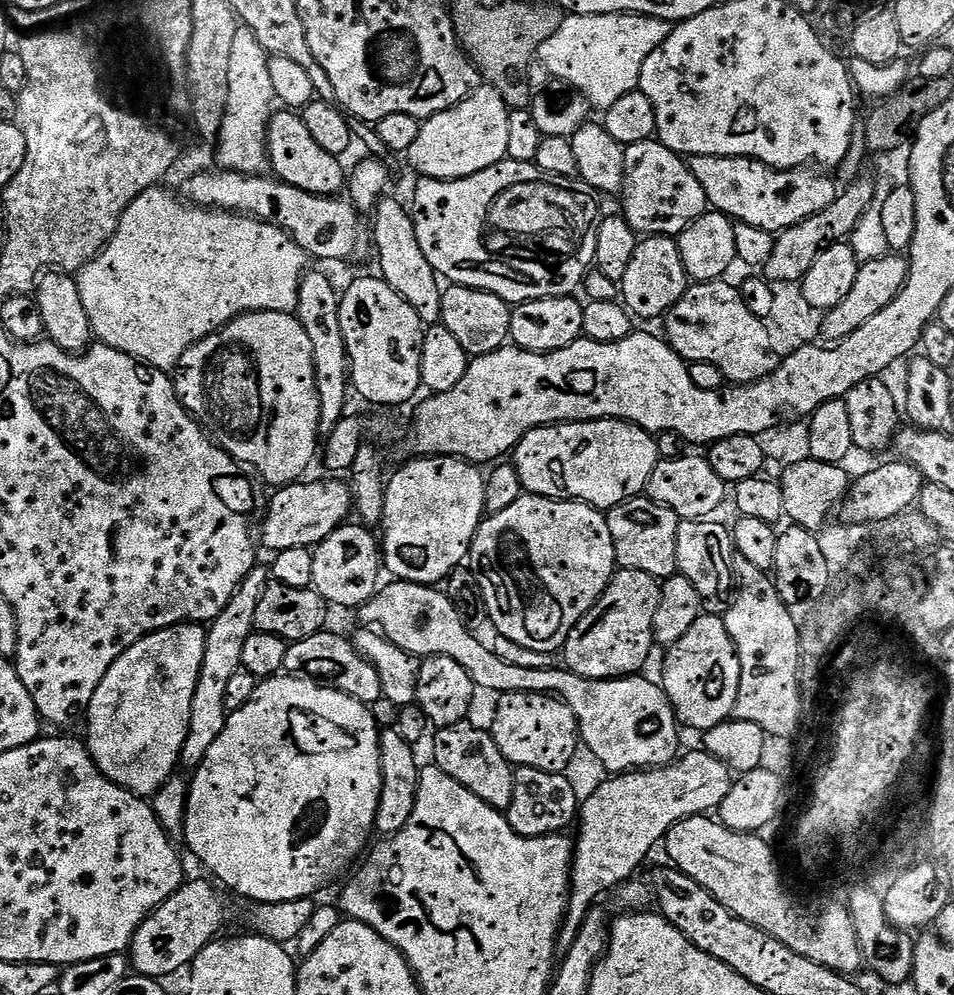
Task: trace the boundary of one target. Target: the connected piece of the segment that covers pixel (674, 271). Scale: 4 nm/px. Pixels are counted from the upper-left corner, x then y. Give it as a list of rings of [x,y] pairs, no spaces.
[[[645,236],[634,250],[634,259],[626,270],[626,278],[618,281],[618,292],[622,303],[633,317],[652,320],[667,316],[690,286],[686,270],[682,266],[682,254],[676,240],[670,236]]]

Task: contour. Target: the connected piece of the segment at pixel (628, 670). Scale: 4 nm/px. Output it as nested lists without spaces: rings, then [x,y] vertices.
[[[620,568],[612,576],[606,590],[594,602],[594,606],[570,630],[562,649],[563,667],[568,671],[578,674],[582,678],[591,680],[618,680],[622,676],[635,676],[641,671],[640,667],[648,660],[648,655],[654,649],[654,613],[658,610],[660,601],[661,581],[650,574],[642,574],[642,570]]]

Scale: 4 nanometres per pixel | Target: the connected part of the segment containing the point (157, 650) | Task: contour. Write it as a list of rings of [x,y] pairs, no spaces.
[[[194,623],[175,624],[172,628],[163,628],[157,632],[151,632],[149,636],[143,636],[134,646],[130,646],[120,655],[120,659],[115,660],[106,670],[106,678],[98,682],[98,690],[94,690],[94,698],[88,703],[86,717],[88,716],[88,740],[86,747],[92,760],[102,770],[106,778],[110,778],[118,786],[130,790],[135,796],[151,798],[158,789],[177,771],[180,764],[180,751],[186,742],[186,734],[190,726],[190,702],[194,698],[194,690],[198,686],[198,674],[202,670],[202,658],[206,654],[206,632],[201,625]]]

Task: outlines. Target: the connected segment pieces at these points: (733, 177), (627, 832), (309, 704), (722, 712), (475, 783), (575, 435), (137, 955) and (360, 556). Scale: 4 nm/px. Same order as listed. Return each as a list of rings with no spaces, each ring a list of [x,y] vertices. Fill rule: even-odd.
[[[689,156],[687,157],[687,161],[688,168],[694,174],[694,178],[698,178],[698,182],[702,182],[702,190],[706,190],[706,198],[708,199],[709,205],[711,205],[715,211],[721,212],[724,216],[732,217],[733,221],[741,224],[749,224],[750,226],[758,226],[758,230],[766,230],[773,234],[785,232],[787,228],[794,227],[798,222],[802,222],[814,214],[826,210],[826,206],[830,206],[835,202],[838,195],[838,187],[836,188],[835,182],[832,181],[830,177],[823,176],[823,174],[828,174],[812,166],[805,166],[802,168],[771,168],[762,162],[753,160],[751,156]]]
[[[697,750],[697,752],[685,751],[683,755],[672,761],[671,764],[663,764],[660,768],[646,768],[643,770],[637,770],[635,772],[622,772],[619,774],[609,775],[602,782],[602,786],[598,786],[598,790],[594,790],[594,794],[590,794],[590,798],[583,800],[578,813],[578,829],[580,833],[574,836],[574,851],[572,853],[572,886],[568,889],[568,909],[564,915],[564,921],[560,927],[560,933],[556,939],[556,951],[563,954],[570,950],[570,946],[574,946],[574,938],[578,938],[578,930],[582,926],[582,922],[587,918],[589,912],[593,908],[597,907],[599,896],[604,896],[608,891],[619,889],[621,886],[629,883],[633,879],[632,876],[640,867],[644,864],[644,859],[651,854],[652,851],[657,851],[658,845],[663,841],[664,835],[678,822],[682,822],[686,818],[691,816],[702,816],[705,814],[712,814],[719,809],[722,798],[726,798],[726,794],[730,794],[732,789],[732,781],[734,779],[734,773],[732,769],[726,767],[718,758],[714,758],[710,753],[703,750]]]
[[[277,674],[261,679],[254,690],[254,698],[250,698],[250,702],[242,706],[242,710],[229,715],[222,734],[218,734],[214,746],[206,750],[206,758],[202,758],[200,765],[191,773],[183,843],[188,843],[189,850],[213,872],[211,875],[221,885],[224,883],[230,891],[245,896],[248,902],[281,904],[291,900],[306,900],[315,897],[315,892],[322,891],[331,880],[338,879],[344,871],[347,873],[361,859],[362,853],[369,847],[368,839],[372,834],[374,835],[383,788],[380,734],[381,729],[372,717],[371,707],[342,694],[336,688],[329,688],[323,683],[303,676],[287,674]]]
[[[702,614],[667,652],[662,687],[676,712],[677,721],[685,729],[697,728],[697,733],[703,734],[729,719],[738,698],[740,668],[735,644],[723,619],[716,614]]]
[[[469,722],[452,724],[449,728],[436,728],[432,740],[432,756],[435,767],[440,768],[454,782],[462,782],[466,790],[478,794],[482,802],[491,808],[506,810],[510,806],[510,798],[514,798],[513,765],[498,750],[491,731],[487,727],[475,728]]]
[[[626,420],[546,424],[520,439],[514,449],[514,463],[525,493],[551,500],[579,500],[591,508],[607,510],[647,489],[650,474],[662,459],[656,442],[653,433]]]
[[[189,879],[177,892],[170,894],[162,906],[153,910],[142,926],[138,926],[132,939],[130,964],[139,975],[165,978],[175,972],[184,972],[196,955],[221,935],[224,900],[216,893],[217,885],[208,880]]]
[[[345,522],[316,545],[313,556],[312,587],[329,605],[358,610],[381,587],[382,548],[367,527]]]

